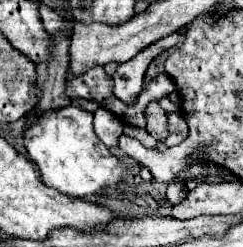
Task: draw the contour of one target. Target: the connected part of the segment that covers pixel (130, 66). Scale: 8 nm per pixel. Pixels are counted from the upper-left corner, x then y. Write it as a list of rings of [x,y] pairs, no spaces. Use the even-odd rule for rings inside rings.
[[[175,31],[155,43],[151,43],[149,47],[145,47],[143,51],[139,51],[133,59],[121,63],[113,75],[113,85],[115,85],[115,95],[125,101],[125,103],[131,103],[135,101],[135,97],[139,95],[141,91],[141,85],[143,85],[143,75],[149,67],[149,63],[159,55],[163,53],[165,49],[169,47],[175,47],[177,43],[181,43],[181,33]]]

